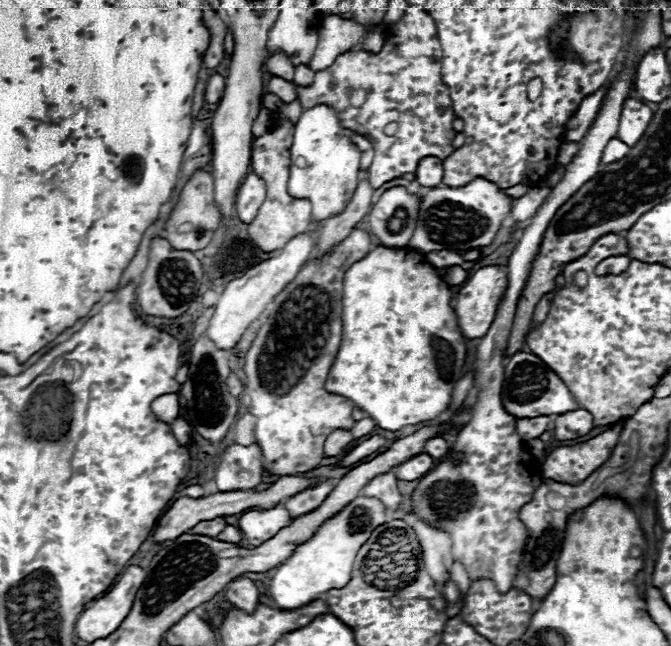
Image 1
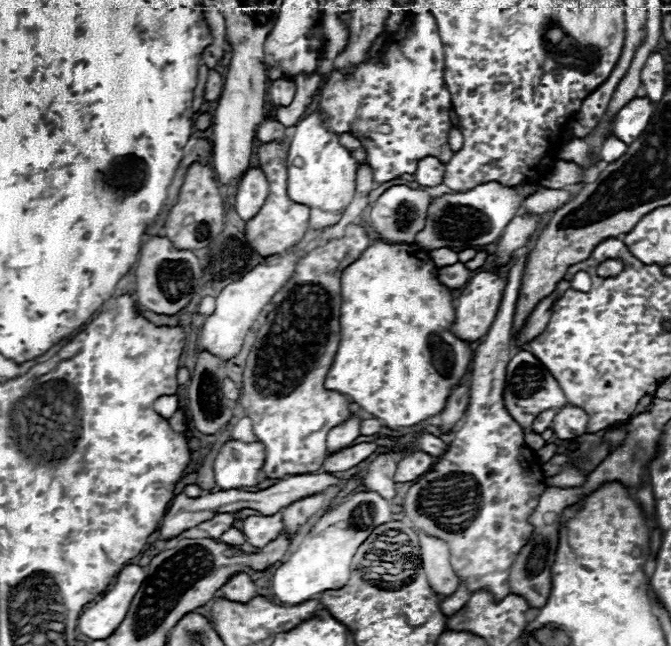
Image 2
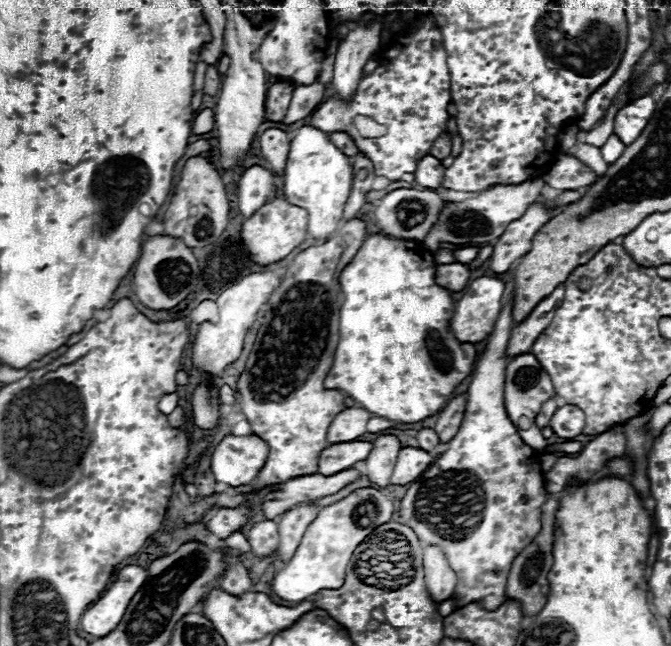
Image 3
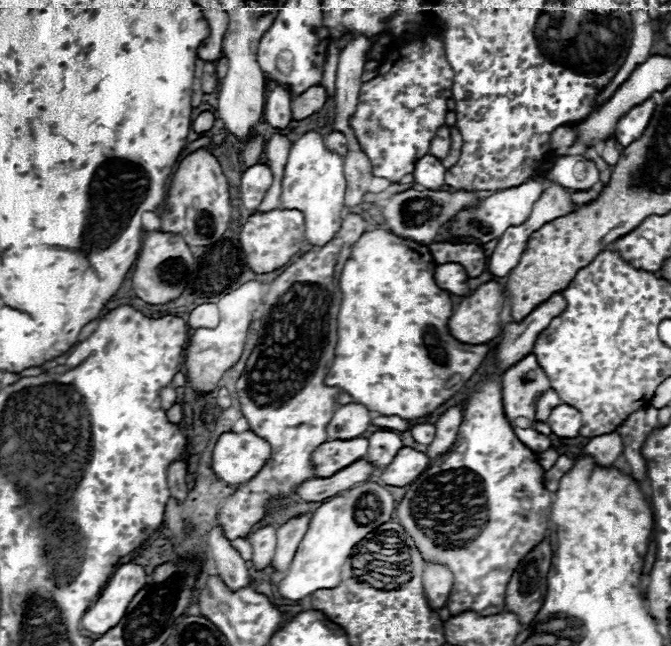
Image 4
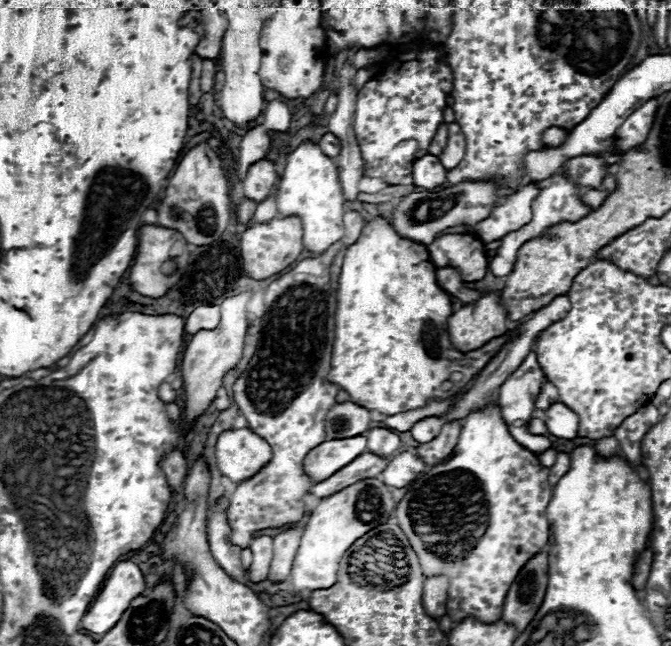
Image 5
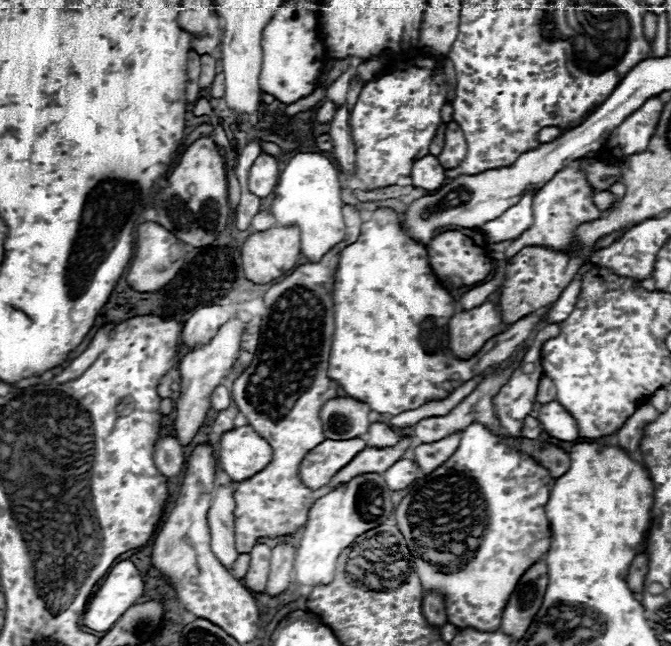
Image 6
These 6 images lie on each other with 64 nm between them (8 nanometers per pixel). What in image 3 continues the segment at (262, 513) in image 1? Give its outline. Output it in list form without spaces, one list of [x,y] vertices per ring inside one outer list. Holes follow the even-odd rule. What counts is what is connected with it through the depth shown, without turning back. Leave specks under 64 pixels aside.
[[[278,520],[254,522],[246,530],[246,538],[258,556],[270,556],[278,546]]]

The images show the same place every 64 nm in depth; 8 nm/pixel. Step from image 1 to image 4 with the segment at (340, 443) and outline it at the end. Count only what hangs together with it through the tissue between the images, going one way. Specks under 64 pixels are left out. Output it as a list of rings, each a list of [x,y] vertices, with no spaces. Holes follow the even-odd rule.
[[[346,404],[334,412],[330,424],[326,426],[328,440],[352,440],[362,436],[370,426],[370,410],[362,404]]]

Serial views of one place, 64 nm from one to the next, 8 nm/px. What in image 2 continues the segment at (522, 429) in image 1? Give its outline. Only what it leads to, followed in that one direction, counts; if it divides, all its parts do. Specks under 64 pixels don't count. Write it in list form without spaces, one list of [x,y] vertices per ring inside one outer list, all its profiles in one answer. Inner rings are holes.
[[[542,412],[542,416],[538,416],[538,418],[532,422],[532,430],[534,430],[536,434],[542,434],[546,428],[550,428],[554,416],[556,416],[556,412]]]

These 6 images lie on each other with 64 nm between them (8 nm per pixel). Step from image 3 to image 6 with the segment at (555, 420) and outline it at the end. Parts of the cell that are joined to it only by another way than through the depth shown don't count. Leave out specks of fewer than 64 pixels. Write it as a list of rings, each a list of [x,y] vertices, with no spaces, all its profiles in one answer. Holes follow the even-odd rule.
[[[558,402],[540,406],[538,408],[538,420],[540,420],[544,432],[548,432],[550,436],[554,436],[558,440],[572,442],[578,438],[576,420]]]

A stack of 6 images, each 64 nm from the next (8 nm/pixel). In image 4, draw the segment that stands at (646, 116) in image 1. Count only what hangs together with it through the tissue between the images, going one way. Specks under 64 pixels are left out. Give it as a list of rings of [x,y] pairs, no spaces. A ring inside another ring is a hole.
[[[648,98],[648,100],[644,100],[642,104],[634,106],[626,116],[622,116],[622,120],[618,120],[614,138],[616,138],[622,146],[634,142],[634,140],[636,140],[638,136],[642,136],[642,132],[646,130],[652,112],[654,112],[654,100],[652,100],[652,98]]]

